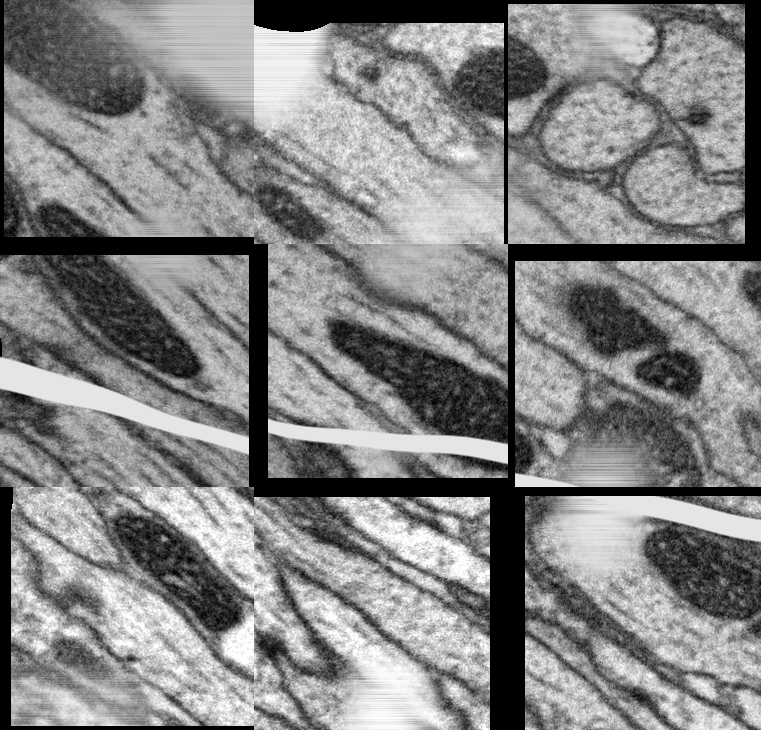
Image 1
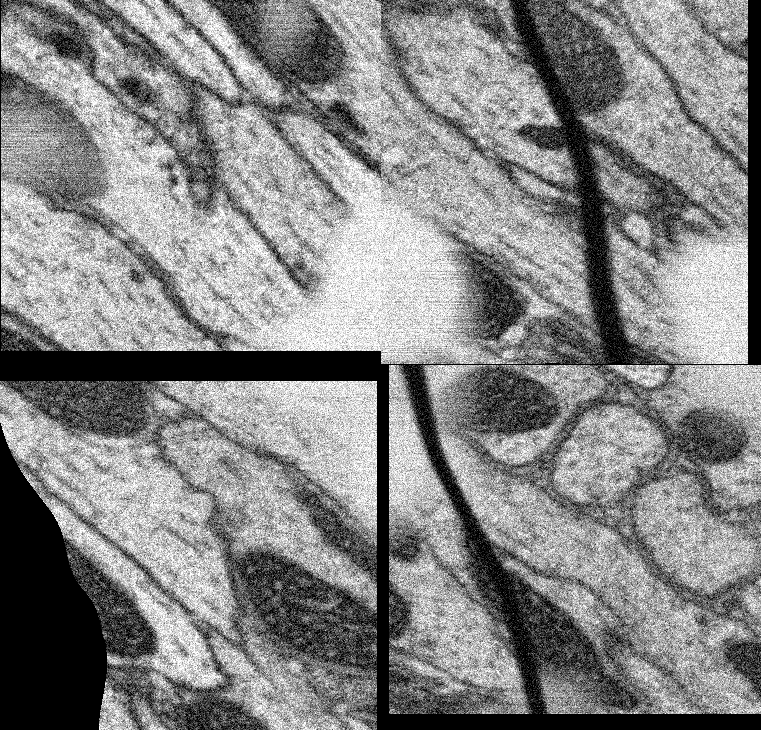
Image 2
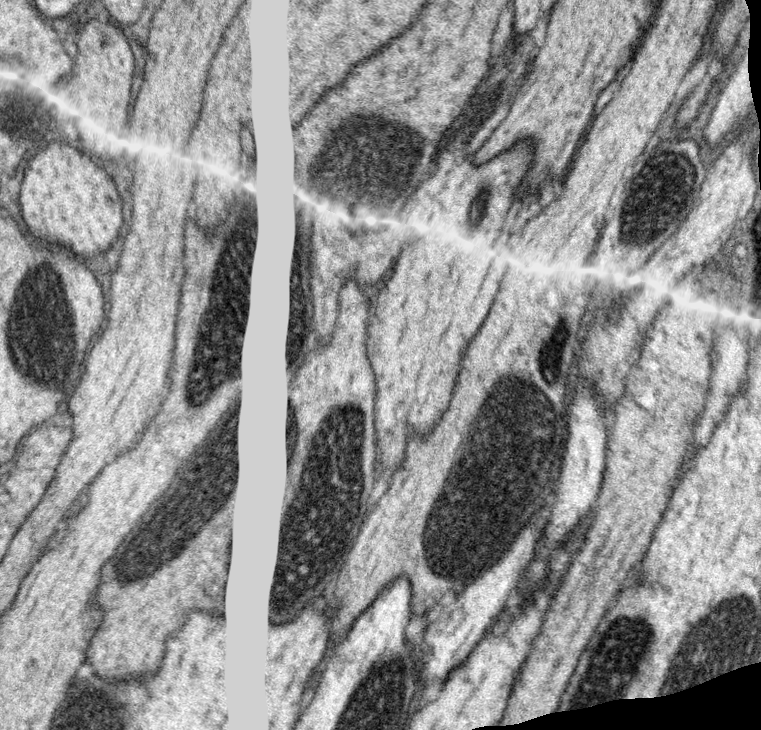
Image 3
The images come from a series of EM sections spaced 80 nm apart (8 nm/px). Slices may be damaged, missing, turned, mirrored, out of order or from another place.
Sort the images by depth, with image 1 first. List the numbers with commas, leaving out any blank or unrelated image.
1, 2, 3

